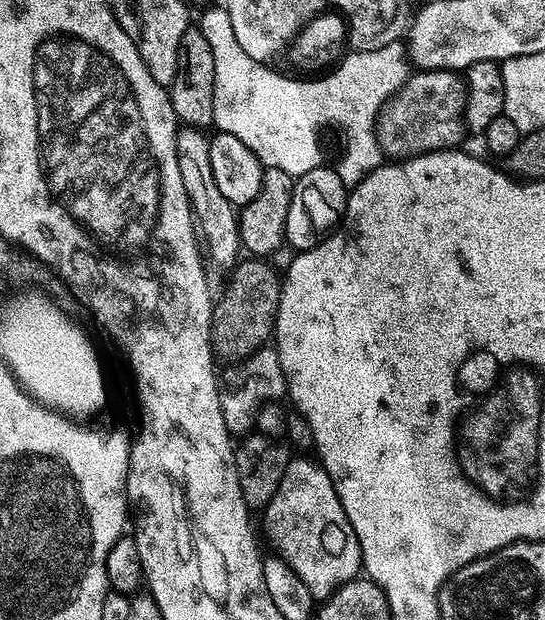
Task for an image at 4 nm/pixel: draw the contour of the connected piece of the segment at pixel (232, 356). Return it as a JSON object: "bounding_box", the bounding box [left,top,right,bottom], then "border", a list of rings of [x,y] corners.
{"bounding_box":[215,259,282,363],"border":[[[257,259],[242,260],[236,266],[233,282],[229,290],[219,297],[219,309],[229,316],[229,345],[218,344],[215,349],[218,358],[226,357],[229,363],[240,363],[257,349],[266,344],[265,336],[270,336],[277,323],[277,308],[281,298],[282,278],[268,262]]]}

